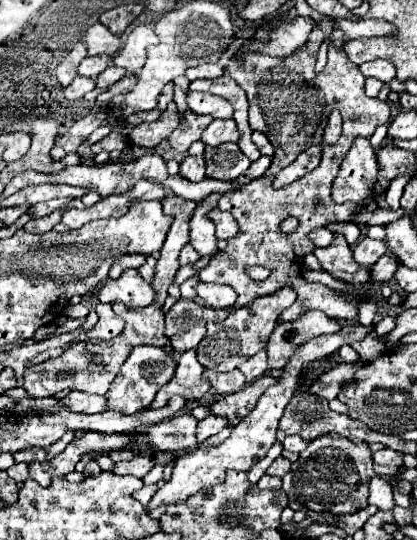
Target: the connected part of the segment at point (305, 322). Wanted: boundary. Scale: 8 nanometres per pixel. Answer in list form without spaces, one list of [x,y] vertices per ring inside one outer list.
[[[304,311],[294,321],[278,323],[266,345],[268,367],[282,369],[300,345],[314,337],[336,331],[340,331],[338,319],[332,319],[320,311]]]

